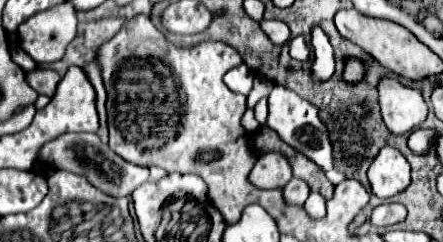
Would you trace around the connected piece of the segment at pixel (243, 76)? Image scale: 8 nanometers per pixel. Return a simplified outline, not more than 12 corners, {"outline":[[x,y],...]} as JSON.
{"outline":[[244,63],[224,75],[234,93],[248,95],[254,75]]}

